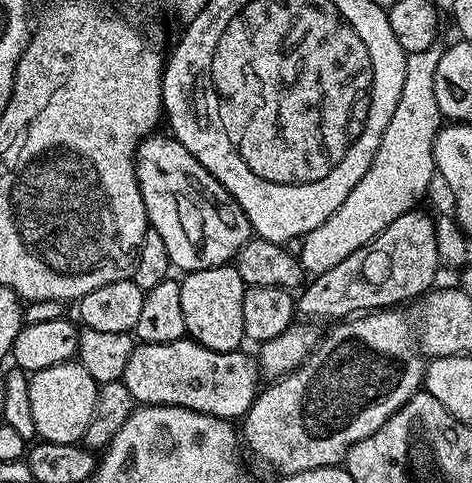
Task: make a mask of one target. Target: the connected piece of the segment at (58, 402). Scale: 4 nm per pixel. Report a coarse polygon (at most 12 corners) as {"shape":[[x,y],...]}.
{"shape":[[80,362],[29,374],[37,438],[80,443],[99,384]]}

